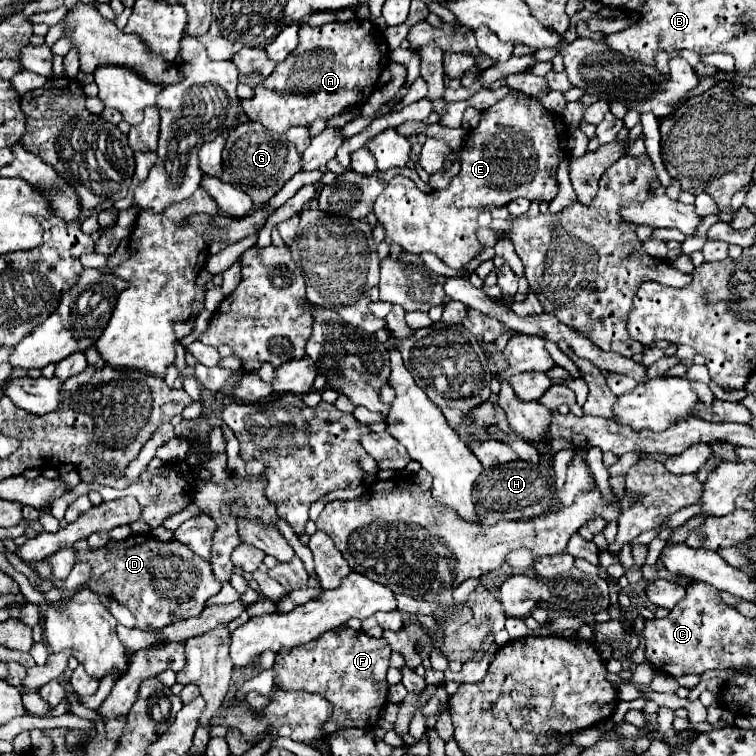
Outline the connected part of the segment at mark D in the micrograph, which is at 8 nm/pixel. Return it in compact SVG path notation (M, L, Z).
M132 534L126 540L110 540L104 548L92 550L86 540L78 540L74 544L76 562L90 564L90 580L82 586L88 586L94 594L102 594L108 598L116 598L120 604L128 606L136 618L136 628L140 630L160 630L168 624L186 620L190 616L200 616L200 612L206 608L208 598L220 592L222 584L212 576L212 568L206 560L196 556L186 544L180 544L178 540L158 540L152 534Z

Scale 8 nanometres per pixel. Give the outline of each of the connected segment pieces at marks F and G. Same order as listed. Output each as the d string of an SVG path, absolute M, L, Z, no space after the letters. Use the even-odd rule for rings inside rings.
M344 626L342 630L326 632L324 636L302 644L300 648L288 648L288 652L278 652L274 662L274 684L282 690L306 690L322 694L326 700L334 704L334 712L328 718L324 726L324 734L334 734L344 728L372 728L380 720L380 712L386 704L388 696L388 682L386 682L386 670L388 670L388 658L392 648L388 648L388 642L384 638L370 638L362 630L352 630Z
M256 122L240 124L228 132L222 158L224 158L222 180L234 184L236 188L252 196L252 202L256 206L266 204L296 172L300 172L300 152L296 150L296 146L278 142L274 132L268 132L262 124Z

